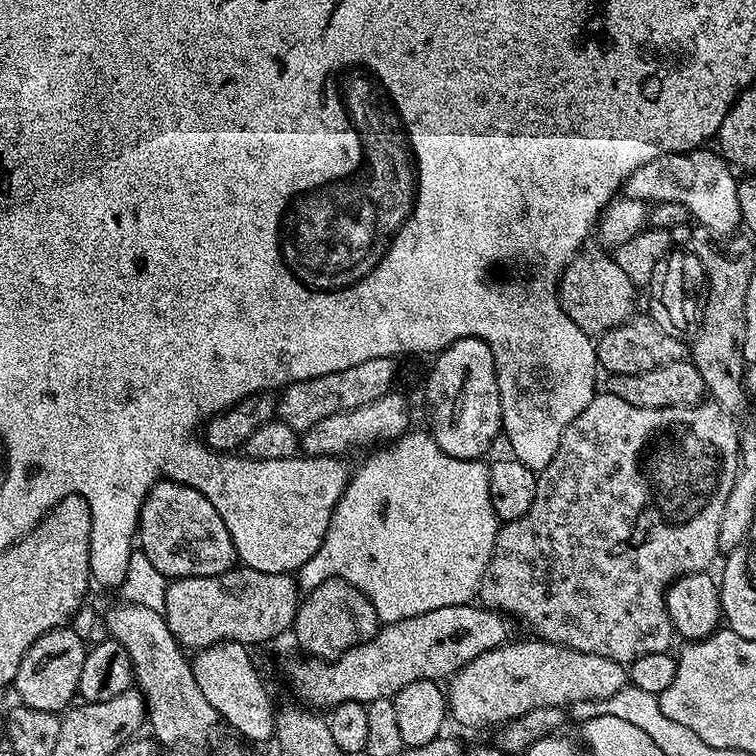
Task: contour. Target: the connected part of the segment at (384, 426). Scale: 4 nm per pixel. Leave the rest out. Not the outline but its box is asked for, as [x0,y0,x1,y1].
[300,390,413,458]

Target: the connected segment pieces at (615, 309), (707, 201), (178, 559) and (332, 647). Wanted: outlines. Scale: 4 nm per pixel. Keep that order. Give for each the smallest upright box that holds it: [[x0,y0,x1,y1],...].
[[558,251,638,338],[622,146,741,236],[138,478,238,578],[290,576,381,662]]

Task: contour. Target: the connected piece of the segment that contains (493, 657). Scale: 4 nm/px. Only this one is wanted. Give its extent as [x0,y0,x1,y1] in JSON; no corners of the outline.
[446,638,629,728]

